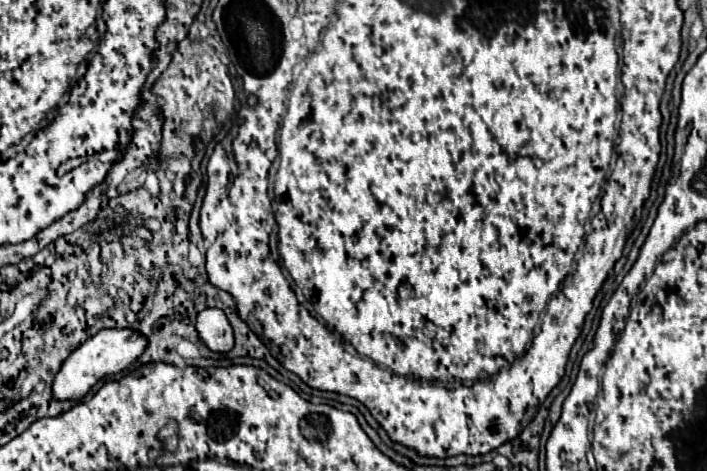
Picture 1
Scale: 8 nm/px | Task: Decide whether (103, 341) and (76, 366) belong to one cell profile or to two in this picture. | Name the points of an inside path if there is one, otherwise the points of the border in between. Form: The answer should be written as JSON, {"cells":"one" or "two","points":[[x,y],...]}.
{"cells":"one","points":[[86,352]]}

